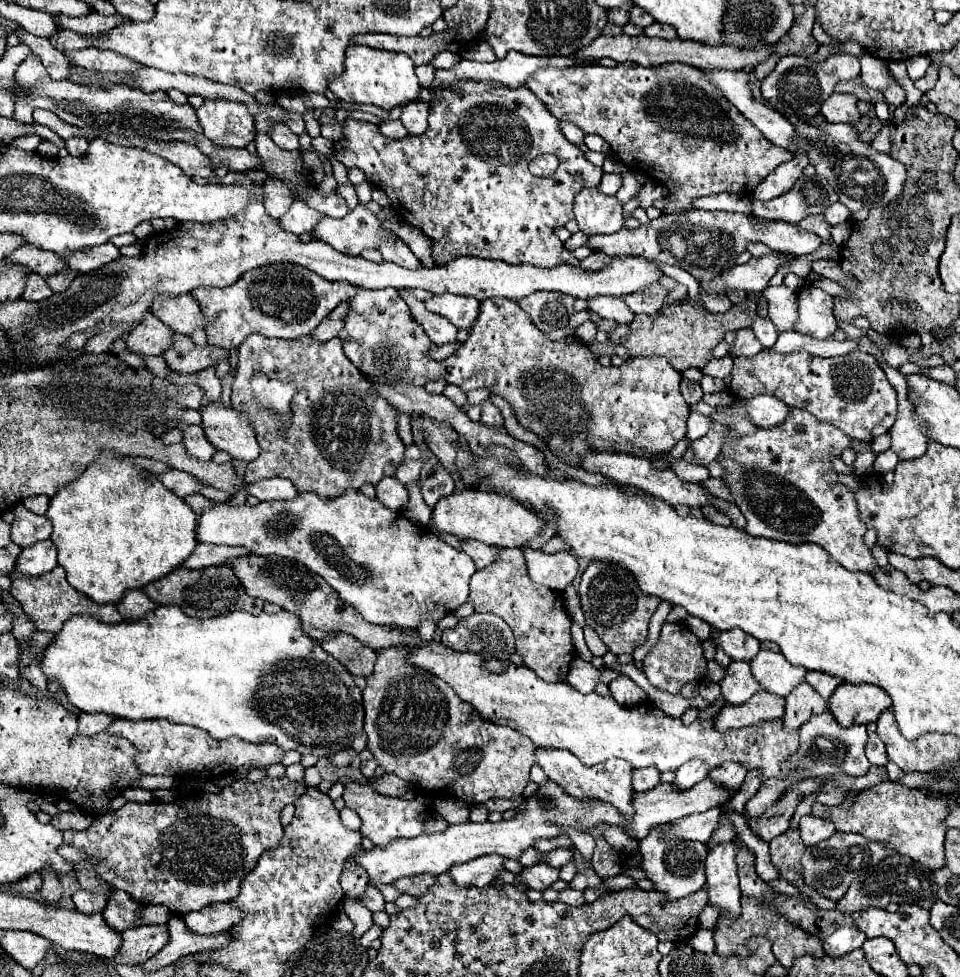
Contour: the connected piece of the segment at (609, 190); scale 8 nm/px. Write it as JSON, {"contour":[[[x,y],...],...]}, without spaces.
{"contour":[[[603,174],[603,180],[601,180],[601,184],[599,184],[599,190],[603,190],[603,194],[613,196],[619,188],[621,188],[621,175]]]}

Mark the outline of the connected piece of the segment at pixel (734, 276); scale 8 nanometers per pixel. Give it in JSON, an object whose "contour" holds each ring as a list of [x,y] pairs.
{"contour":[[[771,252],[761,258],[751,258],[743,266],[733,266],[727,274],[715,278],[709,284],[701,284],[707,292],[721,294],[729,290],[743,290],[743,292],[761,292],[769,280],[777,274],[781,266],[787,266],[793,262],[795,256],[791,254],[781,254],[781,252]]]}

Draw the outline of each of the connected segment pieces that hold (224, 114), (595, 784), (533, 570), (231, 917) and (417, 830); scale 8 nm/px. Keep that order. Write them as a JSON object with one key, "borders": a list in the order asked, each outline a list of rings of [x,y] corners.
{"borders":[[[[205,102],[197,108],[203,134],[217,146],[247,148],[255,138],[255,122],[237,102]]],[[[537,748],[537,764],[545,770],[545,774],[557,782],[559,786],[563,786],[567,790],[567,794],[579,798],[579,800],[603,800],[603,802],[611,802],[613,806],[617,806],[625,816],[631,816],[631,766],[627,766],[627,762],[619,760],[619,758],[611,758],[607,762],[601,762],[597,766],[583,766],[579,762],[579,758],[575,758],[571,752],[567,750],[547,750],[547,748]]],[[[525,548],[525,562],[529,578],[555,592],[563,592],[579,572],[579,564],[571,552],[543,554],[541,550]]],[[[213,902],[203,910],[185,914],[183,920],[187,920],[189,930],[195,934],[217,934],[237,926],[243,916],[245,914],[229,902]]],[[[347,784],[345,786],[345,806],[359,814],[361,818],[359,832],[379,848],[387,846],[395,838],[415,838],[423,834],[423,822],[427,818],[427,808],[417,800],[381,796],[373,790],[371,784]]]]}

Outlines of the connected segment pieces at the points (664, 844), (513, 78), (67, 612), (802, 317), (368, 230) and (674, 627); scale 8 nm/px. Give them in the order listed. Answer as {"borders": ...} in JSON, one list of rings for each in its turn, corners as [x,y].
{"borders":[[[[657,826],[655,830],[651,830],[651,834],[647,834],[647,838],[639,840],[639,852],[641,870],[653,882],[653,890],[663,892],[667,900],[687,898],[705,886],[705,844],[671,838],[671,834],[667,834],[667,826]]],[[[511,50],[503,60],[495,60],[495,62],[475,62],[475,60],[461,60],[455,68],[451,70],[435,70],[435,80],[429,86],[429,90],[433,90],[435,86],[451,86],[453,80],[463,80],[463,78],[471,78],[471,80],[491,80],[495,84],[503,84],[509,88],[517,88],[521,84],[525,84],[527,76],[533,74],[539,68],[547,68],[547,66],[555,66],[555,68],[569,68],[575,64],[573,56],[525,56],[519,54],[515,50]]],[[[57,566],[51,572],[41,574],[41,576],[19,576],[19,578],[15,576],[15,578],[11,578],[11,596],[17,602],[21,602],[23,610],[35,622],[37,630],[47,630],[53,634],[57,634],[73,614],[87,614],[87,616],[93,616],[105,624],[117,624],[123,620],[121,614],[117,612],[117,606],[113,606],[113,604],[99,604],[97,606],[87,596],[73,590],[69,586],[67,574],[63,572],[61,566]]],[[[807,282],[797,292],[797,304],[799,304],[799,318],[793,326],[795,332],[817,340],[833,338],[837,330],[837,320],[833,316],[833,296],[829,296],[815,284]]],[[[357,204],[357,208],[351,210],[347,218],[323,216],[313,228],[315,238],[327,242],[337,252],[353,256],[365,248],[377,248],[383,234],[391,232],[381,228],[381,222],[373,212],[367,210],[365,204]]],[[[665,622],[659,642],[653,646],[653,650],[643,660],[643,672],[645,672],[647,680],[655,688],[661,688],[665,692],[679,692],[683,684],[703,680],[705,666],[707,666],[707,660],[703,658],[701,640],[683,622],[677,622],[677,624]]]]}

